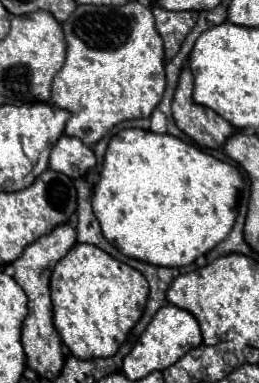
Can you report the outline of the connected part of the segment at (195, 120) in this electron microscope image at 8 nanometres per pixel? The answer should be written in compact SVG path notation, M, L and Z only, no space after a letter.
M185 66L179 76L173 100L173 118L179 130L205 148L221 148L227 136L235 132L235 128L211 108L193 102L193 74L189 66Z

